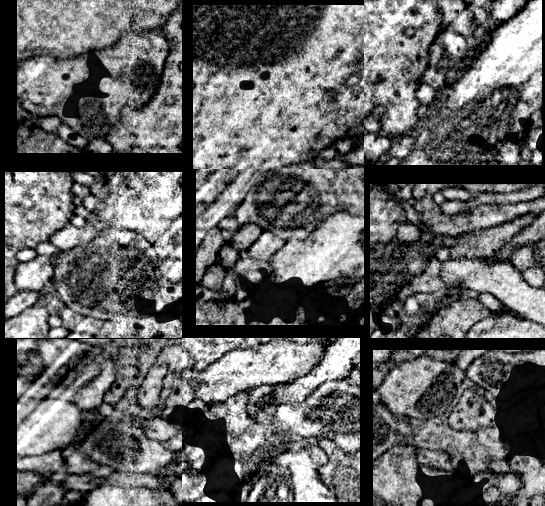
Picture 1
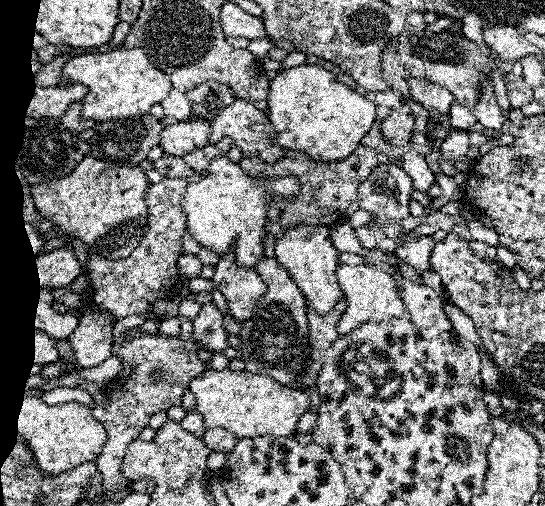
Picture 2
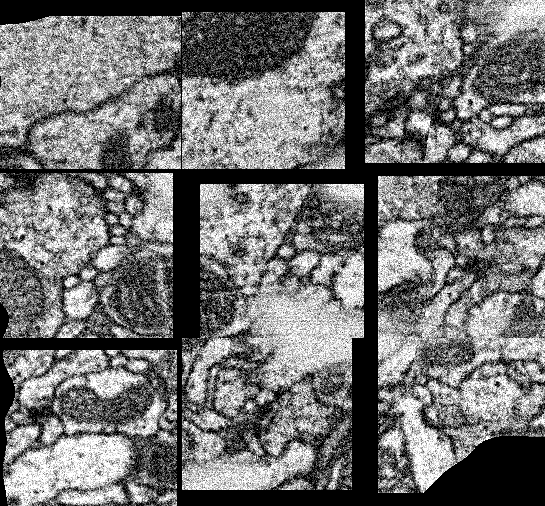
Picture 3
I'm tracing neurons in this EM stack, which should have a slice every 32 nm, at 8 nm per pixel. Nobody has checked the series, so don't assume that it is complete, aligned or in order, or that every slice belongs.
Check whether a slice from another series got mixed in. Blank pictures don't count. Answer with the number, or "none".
2

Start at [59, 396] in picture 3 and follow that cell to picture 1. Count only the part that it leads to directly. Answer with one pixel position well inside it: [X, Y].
[60, 368]

